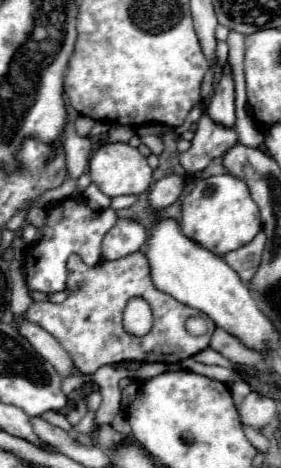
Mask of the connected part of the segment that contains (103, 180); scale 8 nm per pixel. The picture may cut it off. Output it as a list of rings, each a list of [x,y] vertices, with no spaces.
[[[117,142],[117,144],[105,144],[99,150],[93,152],[91,156],[91,180],[93,184],[99,186],[99,190],[103,194],[107,194],[109,198],[113,196],[127,196],[127,194],[141,194],[147,192],[153,180],[153,170],[147,164],[147,158],[133,146]]]

